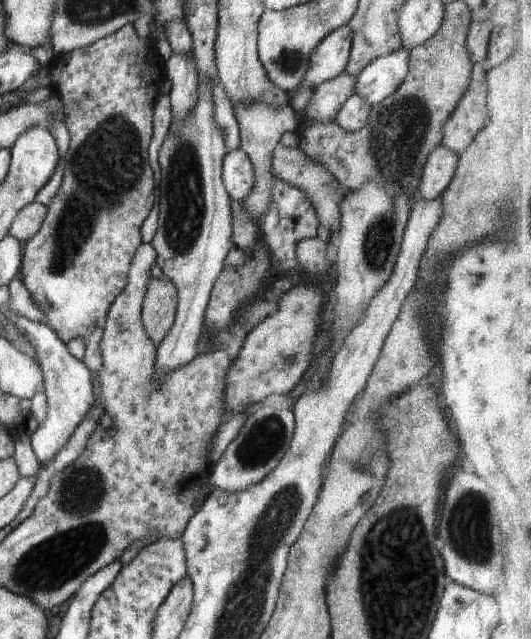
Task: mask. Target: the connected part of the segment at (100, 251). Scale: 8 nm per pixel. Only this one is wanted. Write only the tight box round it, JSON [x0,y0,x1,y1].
[19,24,167,372]

